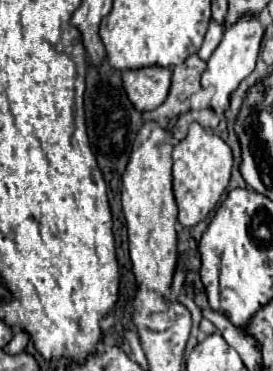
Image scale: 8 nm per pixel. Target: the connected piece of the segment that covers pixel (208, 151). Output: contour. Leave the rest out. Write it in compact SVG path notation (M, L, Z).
M192 124L188 136L174 146L174 196L178 204L178 222L182 226L196 226L202 222L218 204L230 182L232 152L228 144L216 134L204 130L200 124Z

